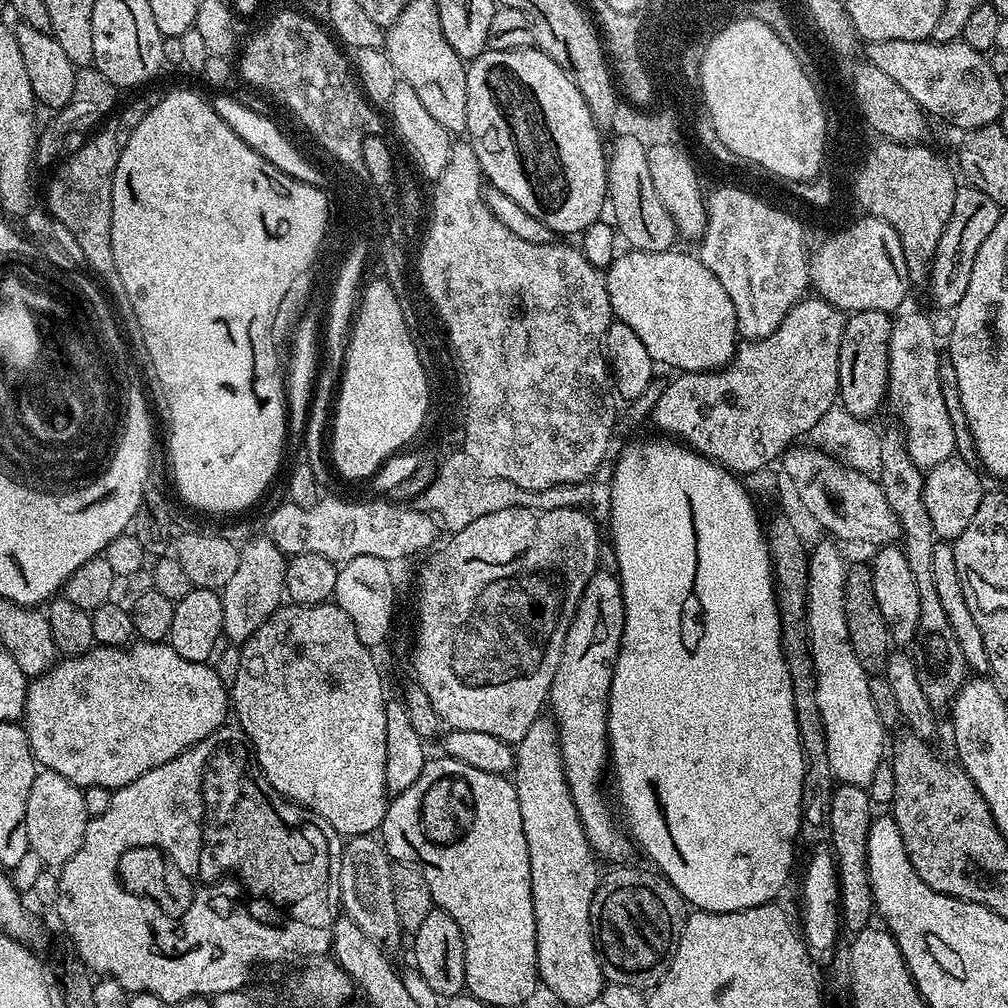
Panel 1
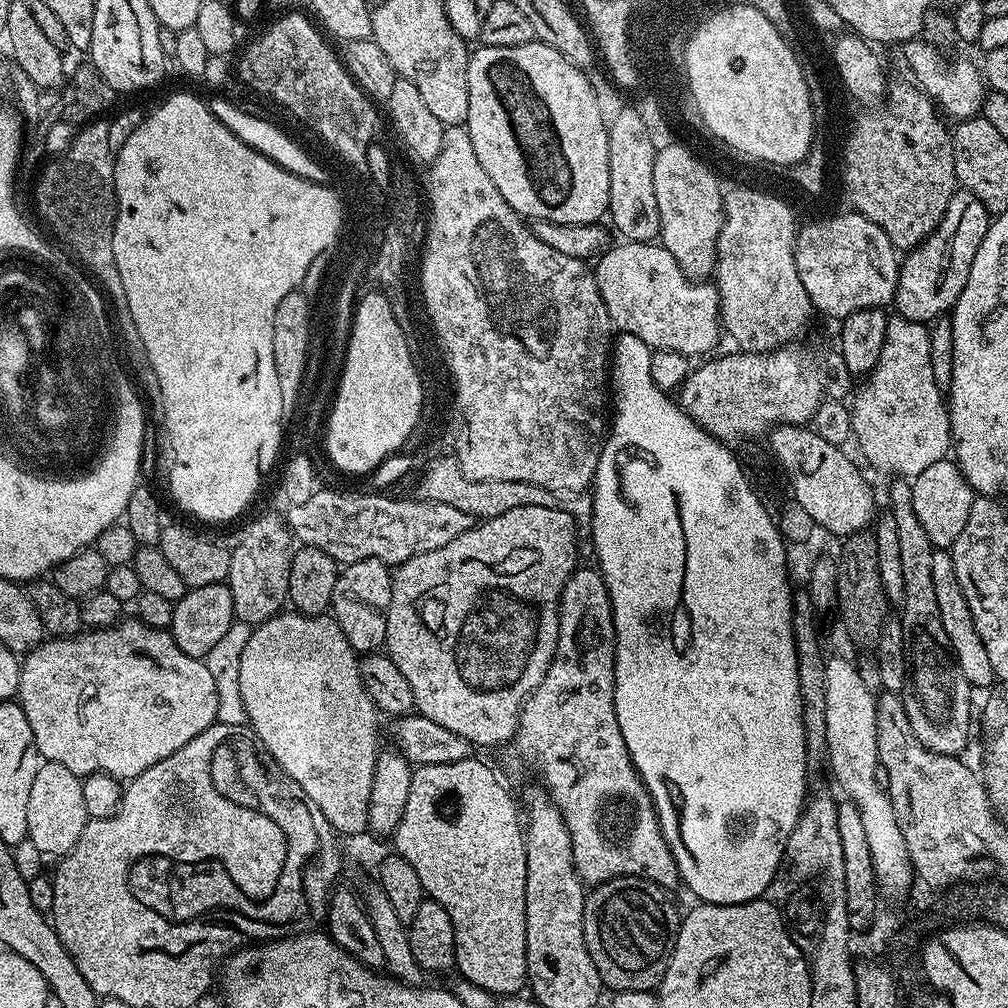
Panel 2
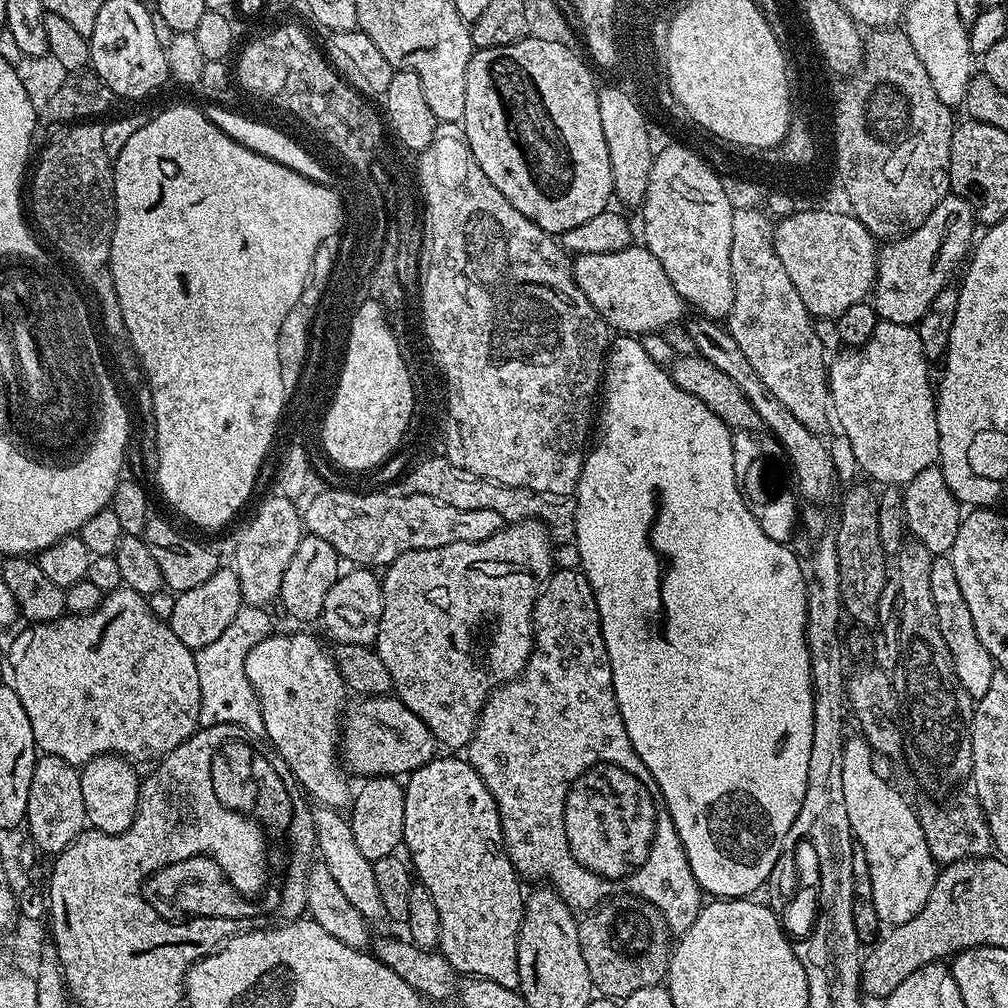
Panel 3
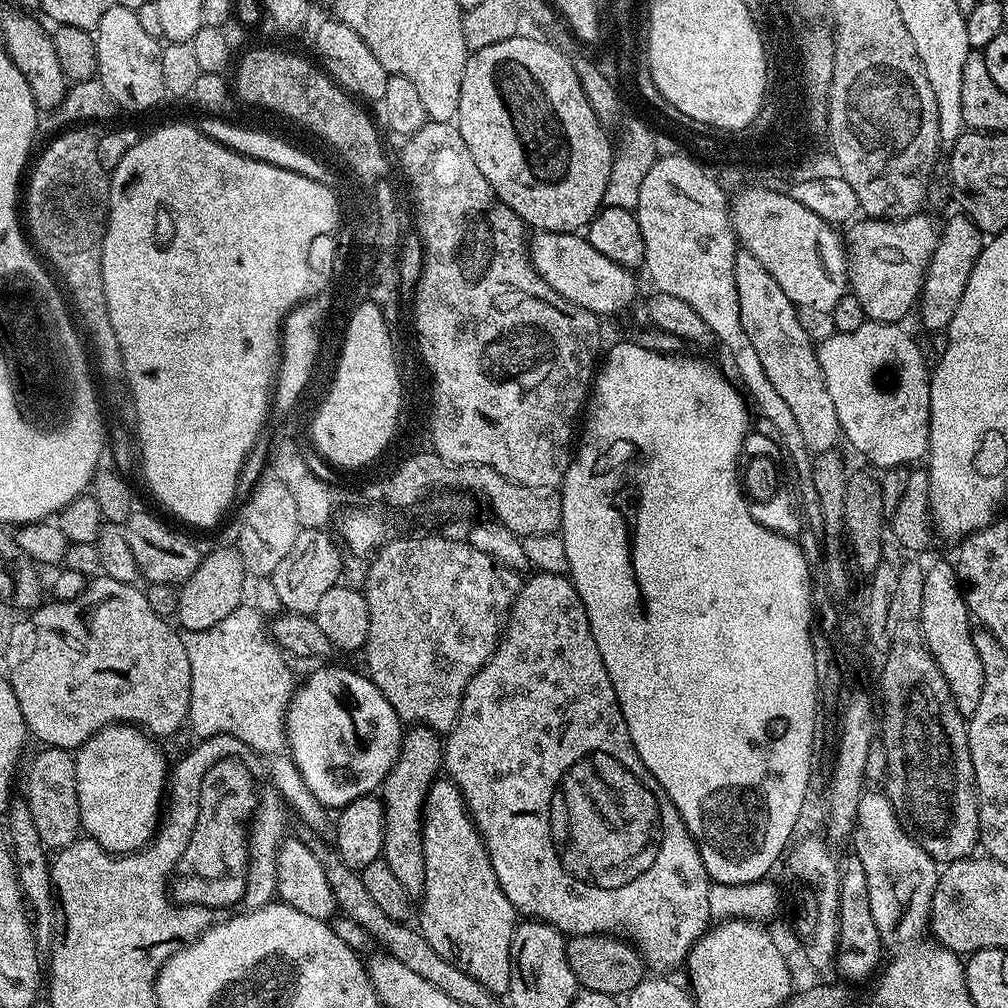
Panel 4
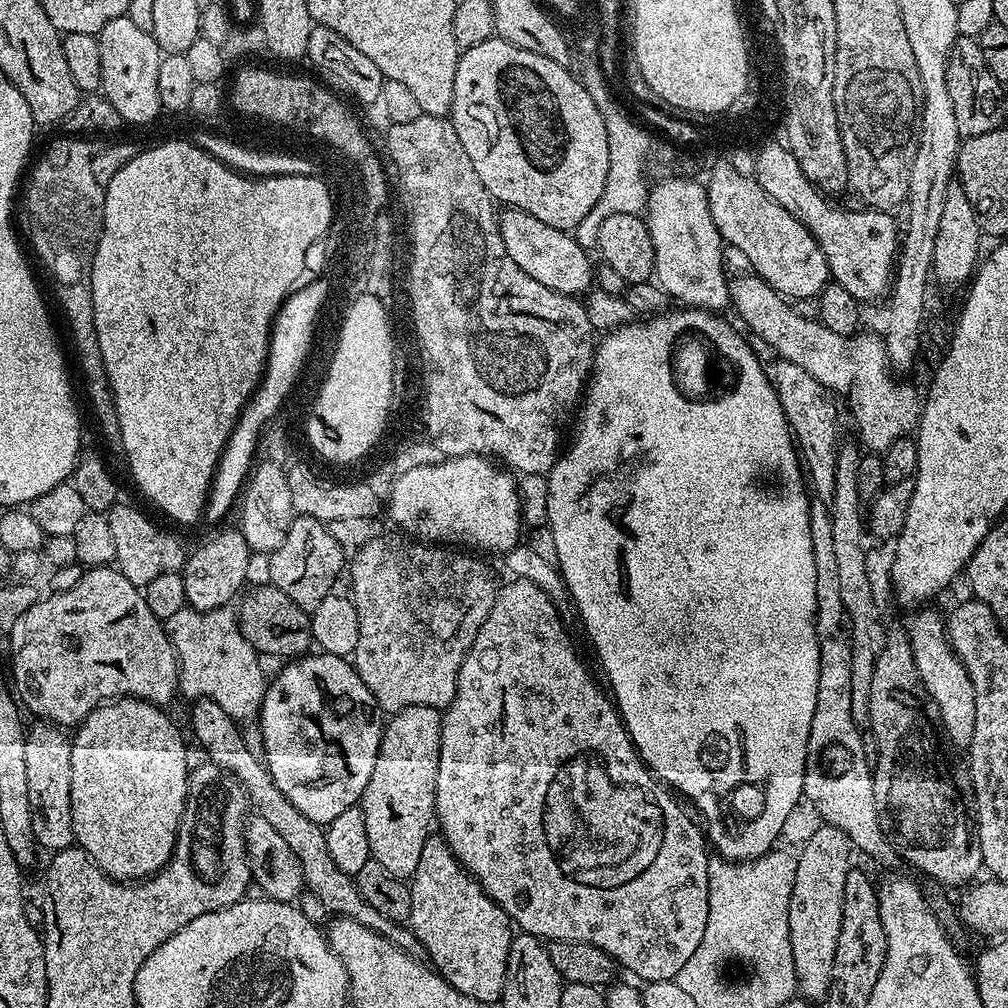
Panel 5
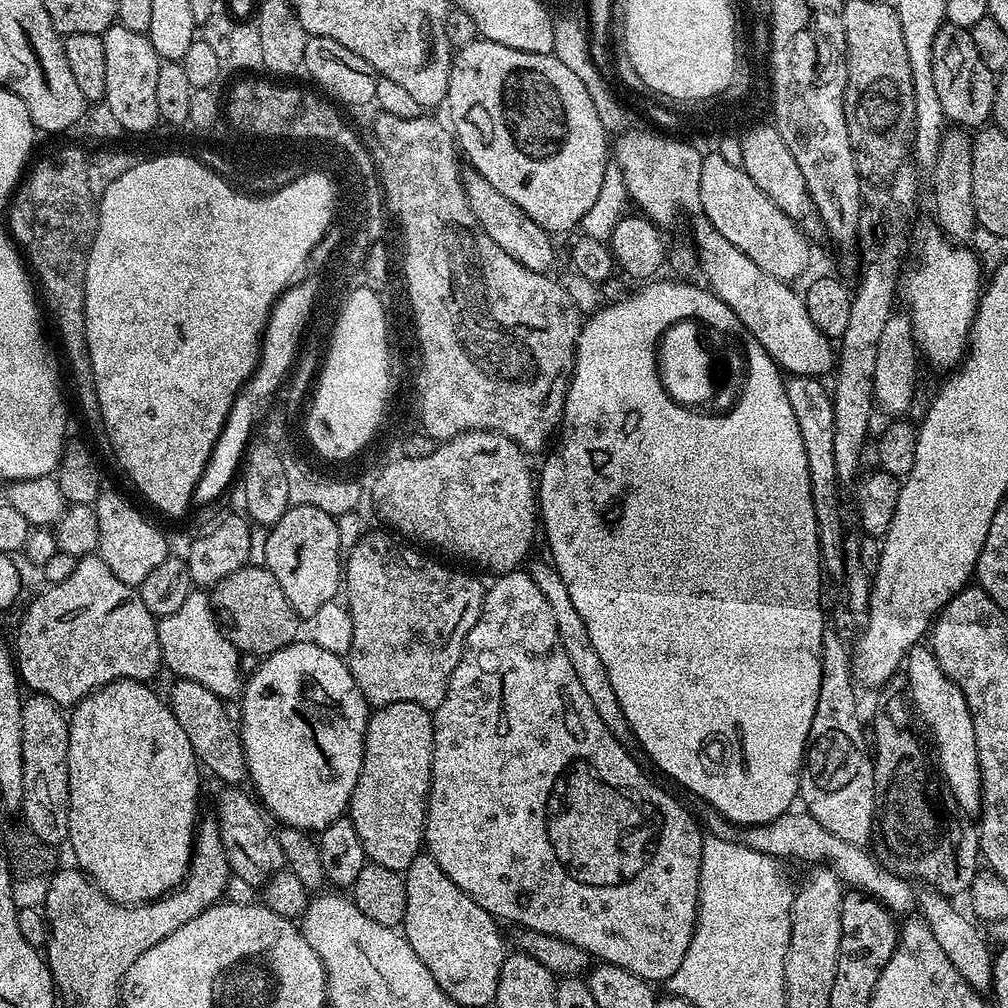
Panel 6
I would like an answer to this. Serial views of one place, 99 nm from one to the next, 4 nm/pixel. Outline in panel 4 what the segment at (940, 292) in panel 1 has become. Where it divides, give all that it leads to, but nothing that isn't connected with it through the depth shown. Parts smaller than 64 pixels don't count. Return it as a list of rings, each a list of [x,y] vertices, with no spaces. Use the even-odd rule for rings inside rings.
[[[924,215],[908,216],[905,220],[860,218],[847,229],[850,292],[862,302],[867,319],[900,324],[903,316],[917,307],[938,239],[938,224]]]

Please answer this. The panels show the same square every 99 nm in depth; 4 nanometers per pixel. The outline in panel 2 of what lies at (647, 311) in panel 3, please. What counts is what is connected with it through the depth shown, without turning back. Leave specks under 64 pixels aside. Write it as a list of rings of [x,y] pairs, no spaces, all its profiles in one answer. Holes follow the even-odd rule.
[[[620,242],[620,245],[609,247],[608,251],[603,256],[599,257],[594,264],[594,275],[596,278],[596,285],[602,294],[602,298],[606,302],[606,310],[610,314],[613,325],[620,332],[629,332],[638,338],[642,338],[642,342],[646,342],[646,346],[655,351],[677,351],[689,358],[704,358],[709,355],[708,352],[722,337],[722,325],[720,323],[720,295],[716,293],[715,287],[711,283],[701,282],[699,279],[687,276],[685,272],[680,269],[678,262],[674,258],[674,254],[670,254],[670,250],[666,250],[663,244],[659,242],[649,242],[646,244],[637,244],[635,242]]]

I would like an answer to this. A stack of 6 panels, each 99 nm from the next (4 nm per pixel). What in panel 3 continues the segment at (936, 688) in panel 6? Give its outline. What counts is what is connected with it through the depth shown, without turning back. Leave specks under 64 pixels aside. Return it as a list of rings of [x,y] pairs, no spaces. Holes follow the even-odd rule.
[[[947,555],[937,556],[930,566],[930,594],[934,594],[934,614],[938,614],[938,630],[942,630],[942,642],[950,650],[954,666],[954,675],[958,678],[960,689],[973,701],[982,698],[990,690],[990,678],[994,678],[997,667],[992,662],[991,654],[982,646],[978,630],[974,630],[974,618],[970,618],[970,606],[958,590],[958,577],[954,575],[954,566]]]

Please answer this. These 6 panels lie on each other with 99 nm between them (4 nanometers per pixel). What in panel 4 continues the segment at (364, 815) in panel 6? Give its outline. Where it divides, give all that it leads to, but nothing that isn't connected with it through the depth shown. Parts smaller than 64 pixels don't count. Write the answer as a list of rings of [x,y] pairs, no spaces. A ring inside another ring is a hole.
[[[415,725],[404,733],[404,743],[396,765],[388,771],[388,776],[382,785],[382,799],[386,809],[386,827],[384,829],[383,860],[388,863],[390,870],[402,886],[406,886],[406,894],[419,898],[424,894],[426,886],[426,858],[422,850],[422,834],[424,833],[424,800],[428,797],[428,785],[437,779],[442,768],[442,740],[431,728]]]

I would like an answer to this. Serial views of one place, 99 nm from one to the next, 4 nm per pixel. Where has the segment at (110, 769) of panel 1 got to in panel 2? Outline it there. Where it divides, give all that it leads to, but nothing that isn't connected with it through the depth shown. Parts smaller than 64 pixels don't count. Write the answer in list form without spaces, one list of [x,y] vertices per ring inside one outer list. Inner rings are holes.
[[[124,618],[111,628],[81,630],[74,636],[57,636],[37,644],[20,666],[18,703],[34,730],[36,751],[45,761],[58,762],[81,778],[106,772],[127,782],[217,723],[219,696],[205,661],[182,654],[171,631]]]

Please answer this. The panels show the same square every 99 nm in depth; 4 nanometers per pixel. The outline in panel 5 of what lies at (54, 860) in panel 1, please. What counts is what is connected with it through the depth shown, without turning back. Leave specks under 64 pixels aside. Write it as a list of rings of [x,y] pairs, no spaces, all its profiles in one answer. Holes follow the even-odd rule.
[[[36,722],[36,725],[27,729],[26,738],[26,790],[30,794],[30,814],[34,822],[34,838],[41,849],[49,848],[49,853],[61,852],[63,848],[73,847],[76,835],[74,834],[74,818],[70,806],[70,754],[72,741],[69,733],[63,727],[51,722]]]

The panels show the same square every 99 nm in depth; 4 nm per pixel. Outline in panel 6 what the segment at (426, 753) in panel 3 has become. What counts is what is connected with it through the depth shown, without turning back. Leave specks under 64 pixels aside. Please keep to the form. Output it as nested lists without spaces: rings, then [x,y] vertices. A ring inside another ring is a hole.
[[[311,642],[288,644],[282,650],[272,652],[269,656],[263,657],[257,664],[260,665],[253,670],[252,677],[247,677],[246,683],[243,685],[242,695],[238,700],[238,703],[240,703],[238,731],[240,733],[241,746],[244,748],[247,779],[256,787],[257,793],[255,792],[255,795],[258,797],[259,803],[273,817],[276,815],[281,820],[279,822],[281,825],[311,830],[313,833],[319,834],[333,824],[334,821],[341,819],[348,811],[348,803],[354,794],[354,786],[358,782],[358,774],[362,770],[364,739],[366,738],[367,722],[370,715],[368,699],[364,697],[362,690],[356,685],[356,680],[352,677],[352,672],[347,663],[341,657],[330,654],[330,650],[322,650],[322,646]]]

